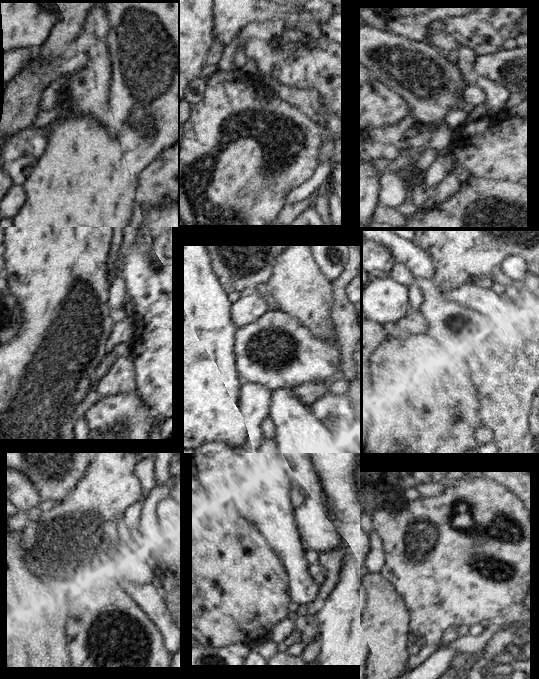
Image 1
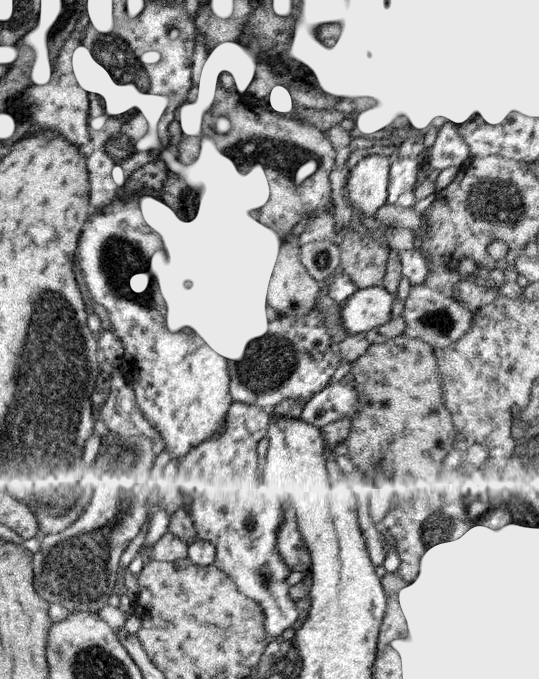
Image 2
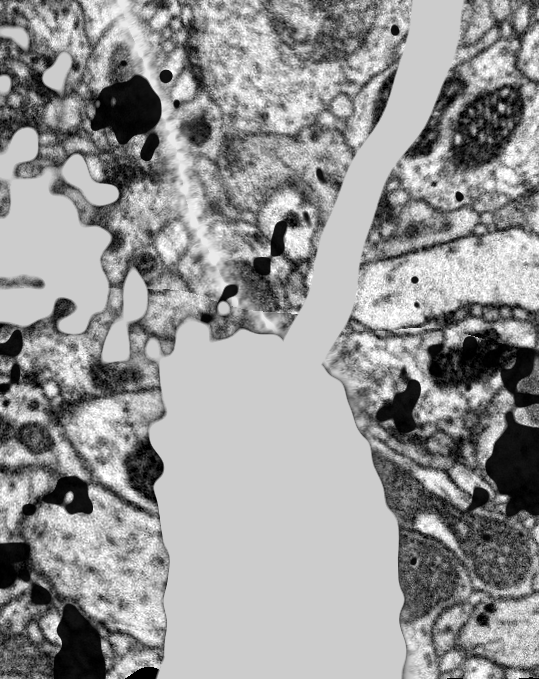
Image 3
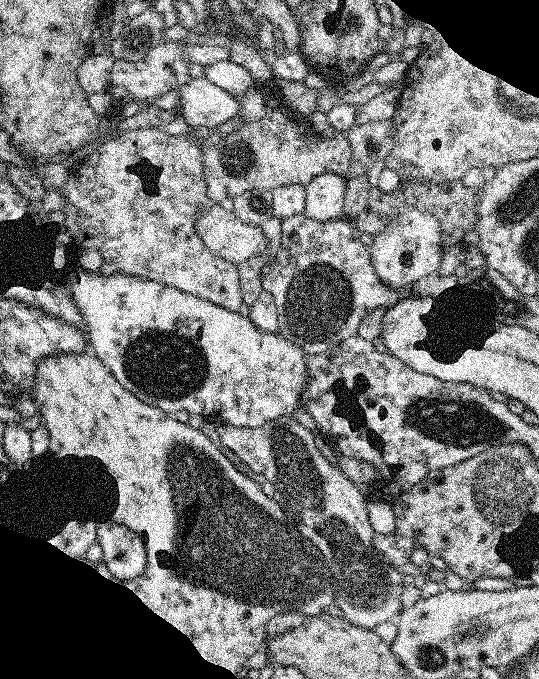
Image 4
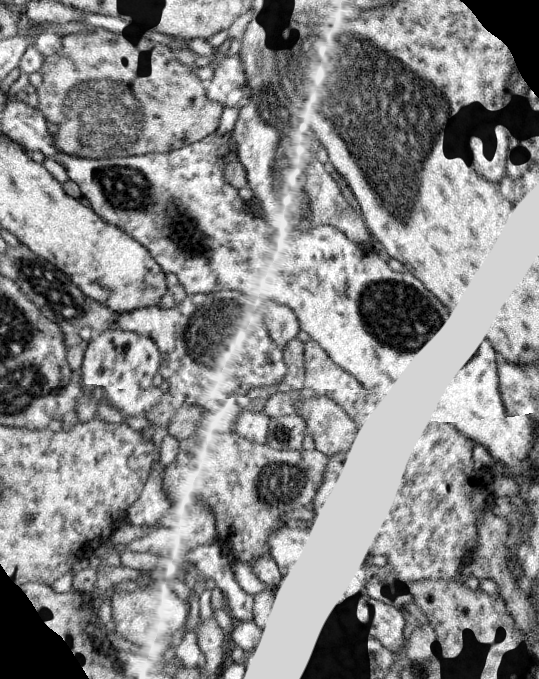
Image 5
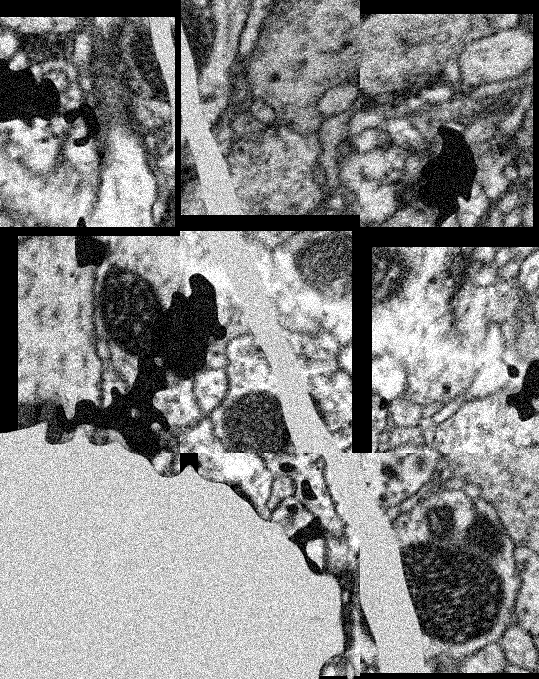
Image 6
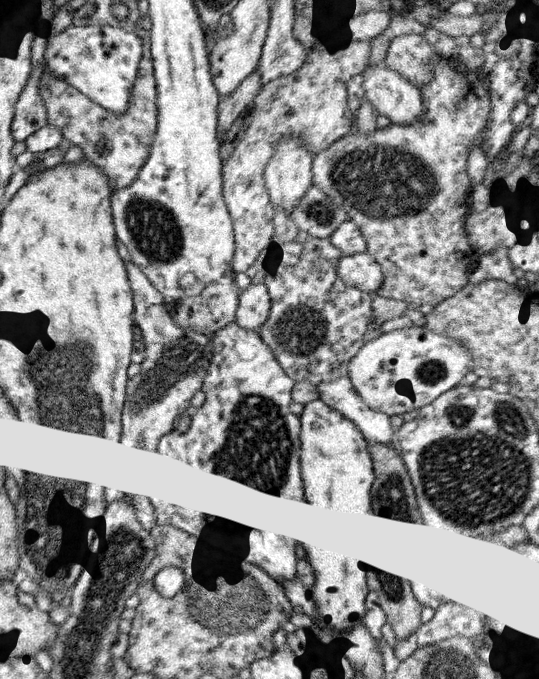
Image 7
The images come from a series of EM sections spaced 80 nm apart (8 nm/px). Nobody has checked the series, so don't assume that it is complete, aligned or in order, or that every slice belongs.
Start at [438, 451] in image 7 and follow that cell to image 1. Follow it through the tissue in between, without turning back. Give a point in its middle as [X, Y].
[464, 557]

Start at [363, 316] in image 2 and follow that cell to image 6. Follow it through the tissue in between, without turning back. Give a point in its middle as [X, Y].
[383, 376]

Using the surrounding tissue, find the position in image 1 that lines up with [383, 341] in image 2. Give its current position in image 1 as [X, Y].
[395, 334]

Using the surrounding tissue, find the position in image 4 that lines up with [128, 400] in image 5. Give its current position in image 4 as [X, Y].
[413, 209]

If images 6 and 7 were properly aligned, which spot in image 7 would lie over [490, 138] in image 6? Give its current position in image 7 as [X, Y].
[513, 59]

